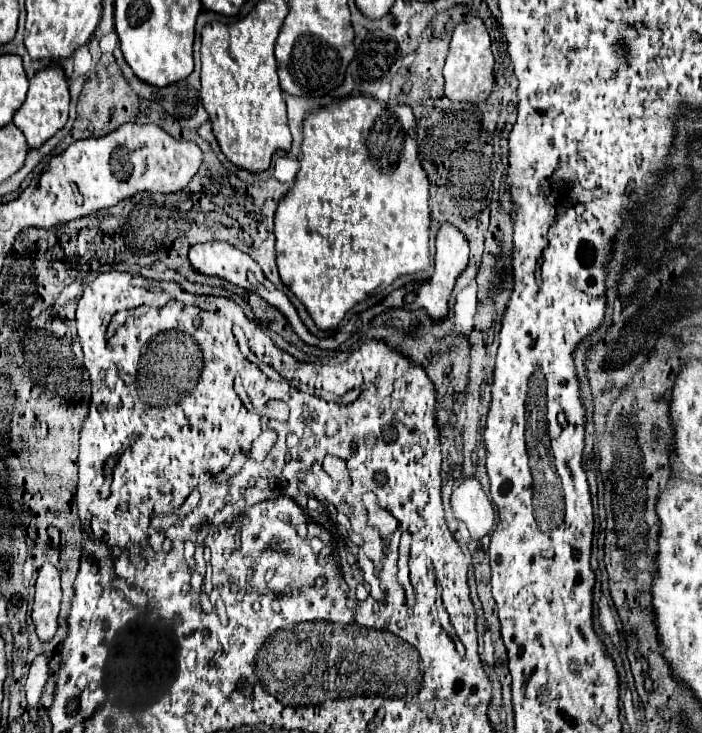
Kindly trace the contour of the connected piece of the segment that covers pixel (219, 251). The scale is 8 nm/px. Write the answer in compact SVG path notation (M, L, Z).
M205 242L205 244L195 244L195 246L191 246L191 250L189 250L189 262L191 262L191 268L193 268L195 272L203 274L203 276L223 278L223 280L227 280L227 282L231 282L231 284L235 284L235 286L239 286L239 288L245 288L245 290L255 292L257 296L265 298L271 306L275 306L275 308L289 320L291 328L295 330L295 334L297 334L305 344L309 344L309 346L319 346L321 340L319 340L317 336L313 336L313 334L303 326L303 322L299 320L299 316L297 316L293 304L289 302L289 298L287 298L281 290L277 290L277 288L263 276L263 272L259 270L259 266L253 262L251 256L247 256L247 254L239 252L237 248L233 248L233 246L229 246L229 244L223 244L223 242Z

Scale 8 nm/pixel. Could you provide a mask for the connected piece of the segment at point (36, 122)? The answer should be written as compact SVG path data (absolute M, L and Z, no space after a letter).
M43 68L29 80L29 92L23 106L15 112L13 124L23 132L27 138L29 148L39 148L45 144L57 130L61 130L67 122L69 114L69 84L61 68Z

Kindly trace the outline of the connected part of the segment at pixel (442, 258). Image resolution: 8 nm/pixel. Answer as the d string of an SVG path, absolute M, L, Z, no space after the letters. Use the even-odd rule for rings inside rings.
M443 224L439 234L437 234L437 254L435 254L435 268L433 268L433 276L431 280L426 282L416 291L414 300L410 304L413 310L425 309L431 318L431 322L441 322L447 318L449 314L449 294L455 286L455 280L459 278L459 274L467 268L469 262L469 244L465 240L465 236L451 224ZM461 260L461 262L459 262Z

